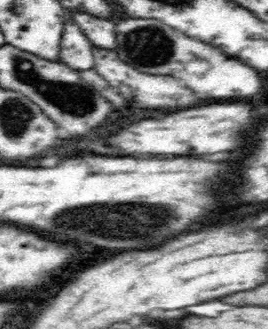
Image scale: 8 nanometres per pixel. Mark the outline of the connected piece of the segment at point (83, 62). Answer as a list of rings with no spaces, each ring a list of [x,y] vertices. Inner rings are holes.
[[[67,20],[65,27],[60,41],[61,59],[58,62],[76,71],[93,68],[95,65],[92,55],[93,42],[80,31],[80,27],[74,21]]]

